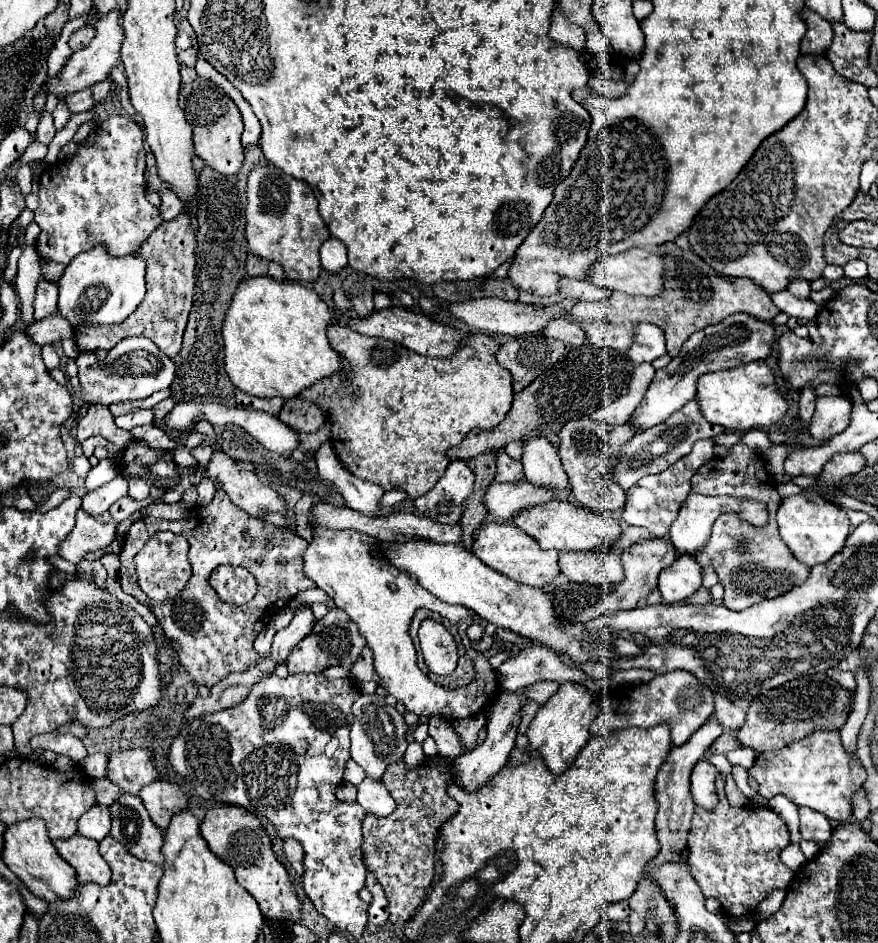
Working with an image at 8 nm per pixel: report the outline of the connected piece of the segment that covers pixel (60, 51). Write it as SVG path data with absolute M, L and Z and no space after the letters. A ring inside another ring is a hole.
M92 6L92 10L88 12L88 14L84 14L84 16L80 16L80 18L74 18L74 20L68 20L66 24L64 24L64 28L62 28L62 32L60 32L60 36L58 36L58 40L56 40L56 44L54 44L54 48L52 48L52 52L50 52L50 56L48 56L48 60L46 60L46 64L48 64L48 72L46 72L46 82L48 80L52 80L52 76L62 68L62 64L68 60L68 56L70 56L70 48L68 48L68 38L72 36L72 32L74 30L78 30L78 28L84 28L84 26L88 26L88 24L92 24L92 20L94 20L94 16L96 16L96 6Z

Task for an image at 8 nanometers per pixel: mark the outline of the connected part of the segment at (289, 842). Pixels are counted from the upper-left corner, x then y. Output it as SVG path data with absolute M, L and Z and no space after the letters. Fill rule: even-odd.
M286 838L284 840L284 854L288 858L288 862L292 864L292 868L302 874L304 872L304 866L302 866L302 858L304 858L304 850L300 848L300 842L294 840L294 838Z

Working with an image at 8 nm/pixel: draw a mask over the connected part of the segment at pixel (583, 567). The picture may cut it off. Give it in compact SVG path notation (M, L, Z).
M616 544L608 552L562 552L558 566L560 572L578 584L596 584L596 586L610 586L620 584L624 580L624 570L620 562L622 546Z

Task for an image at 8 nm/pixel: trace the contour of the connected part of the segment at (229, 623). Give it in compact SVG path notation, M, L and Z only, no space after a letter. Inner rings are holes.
M218 490L208 506L194 506L182 520L162 520L151 516L136 520L130 526L122 544L118 580L124 592L136 596L142 604L146 604L160 622L160 626L164 626L164 634L168 642L176 648L176 652L180 652L180 662L184 664L184 668L188 668L188 674L196 678L198 684L212 688L224 676L232 672L244 672L244 668L256 664L260 656L252 644L258 632L280 610L284 610L298 592L316 586L302 572L302 552L306 546L308 542L302 540L294 530L286 528L284 532L274 524L266 524L252 518L248 512L234 506L228 500L226 492ZM160 531L178 532L188 540L190 544L188 560L192 564L192 578L186 582L184 590L176 598L154 602L137 584L134 556L154 532ZM266 546L272 546L272 550L266 552ZM220 564L248 568L248 572L254 574L260 592L244 606L226 604L218 596L202 596L202 582L208 582L212 570L218 568Z

